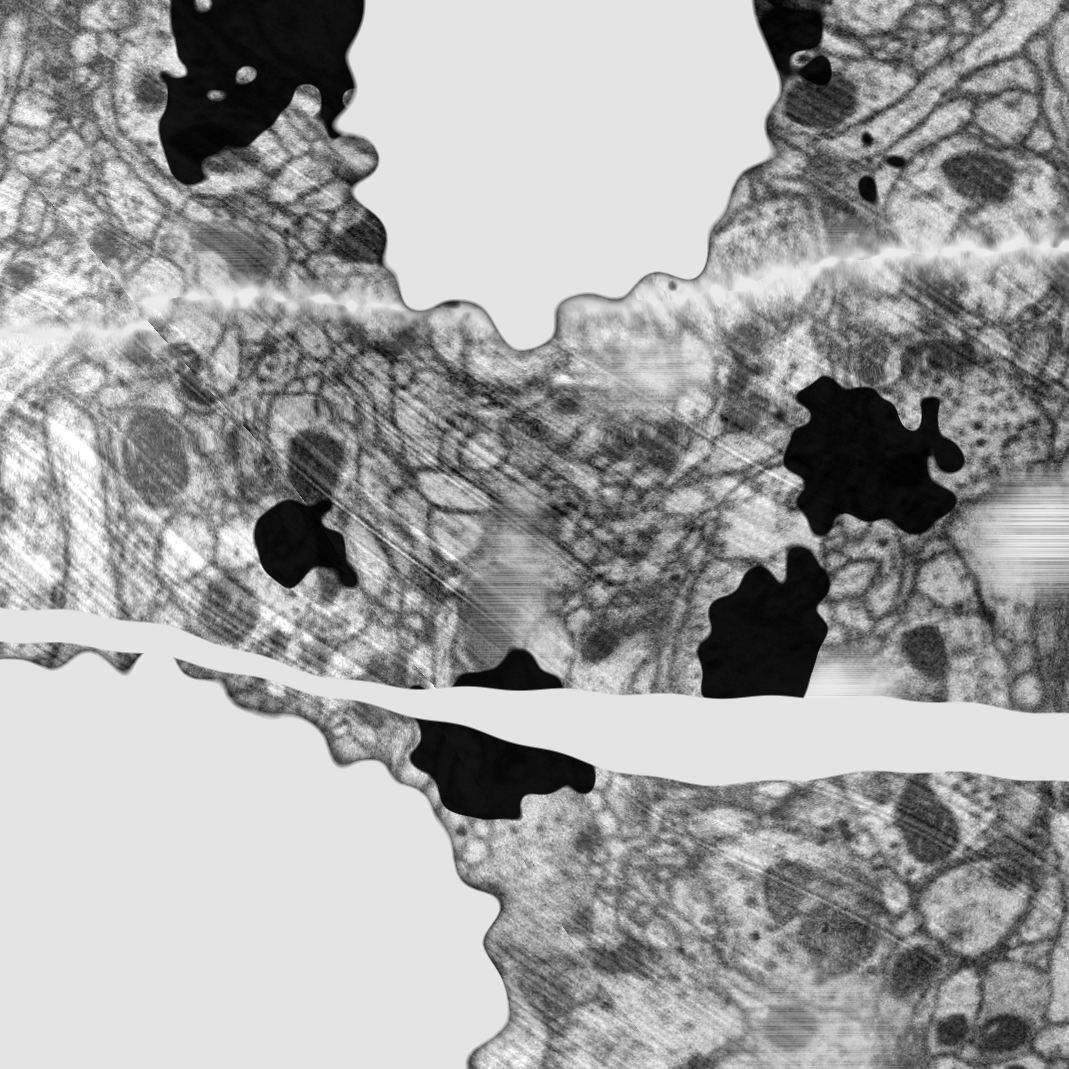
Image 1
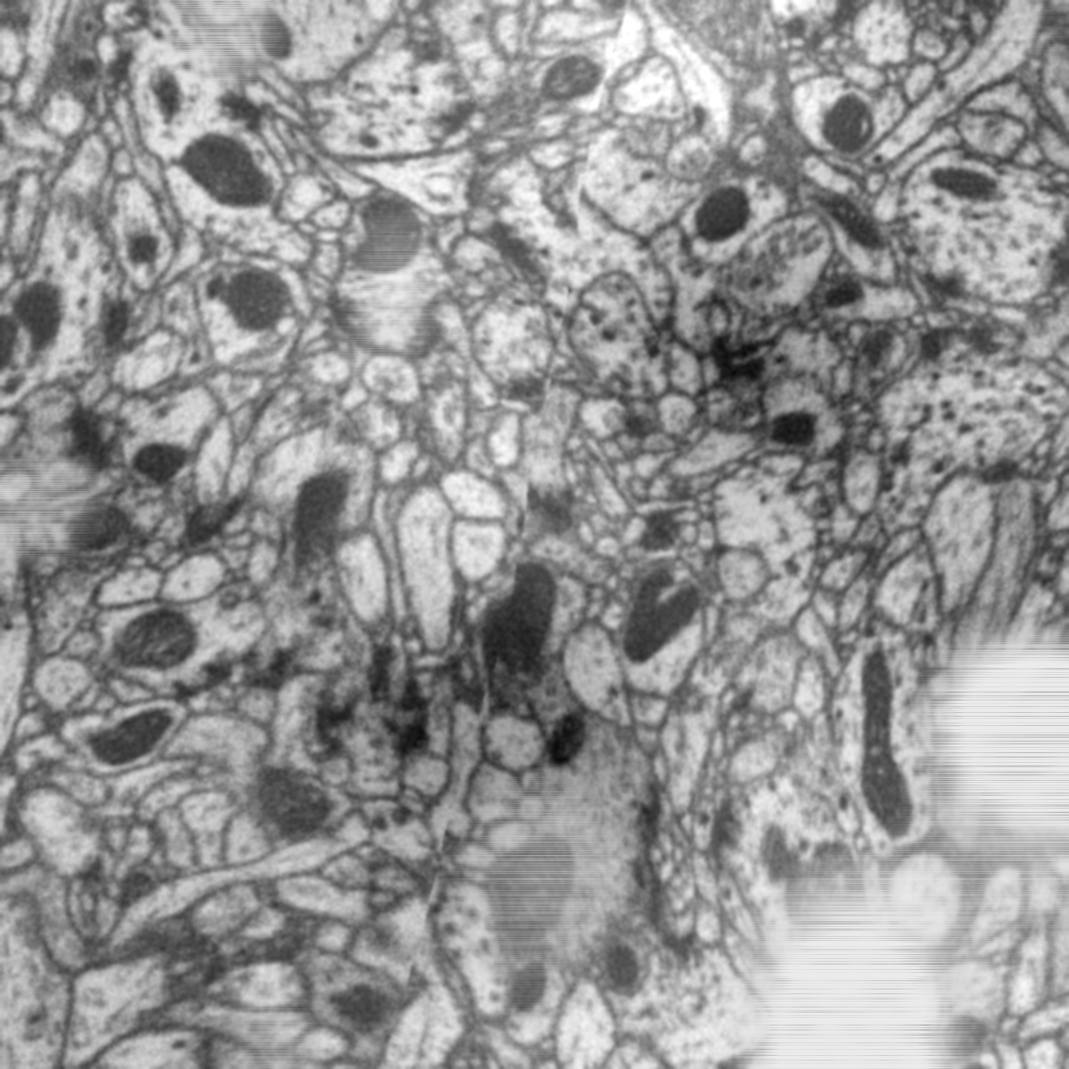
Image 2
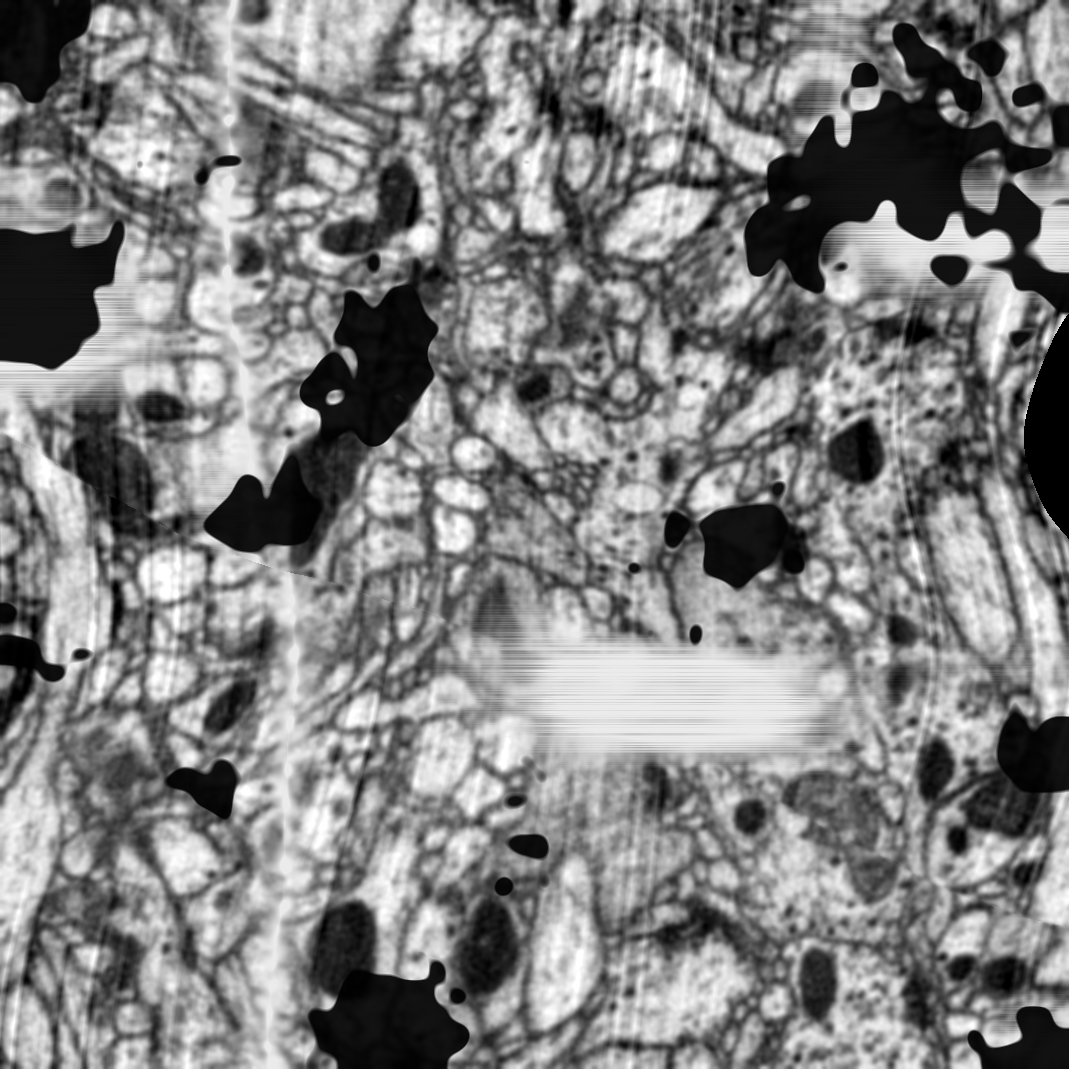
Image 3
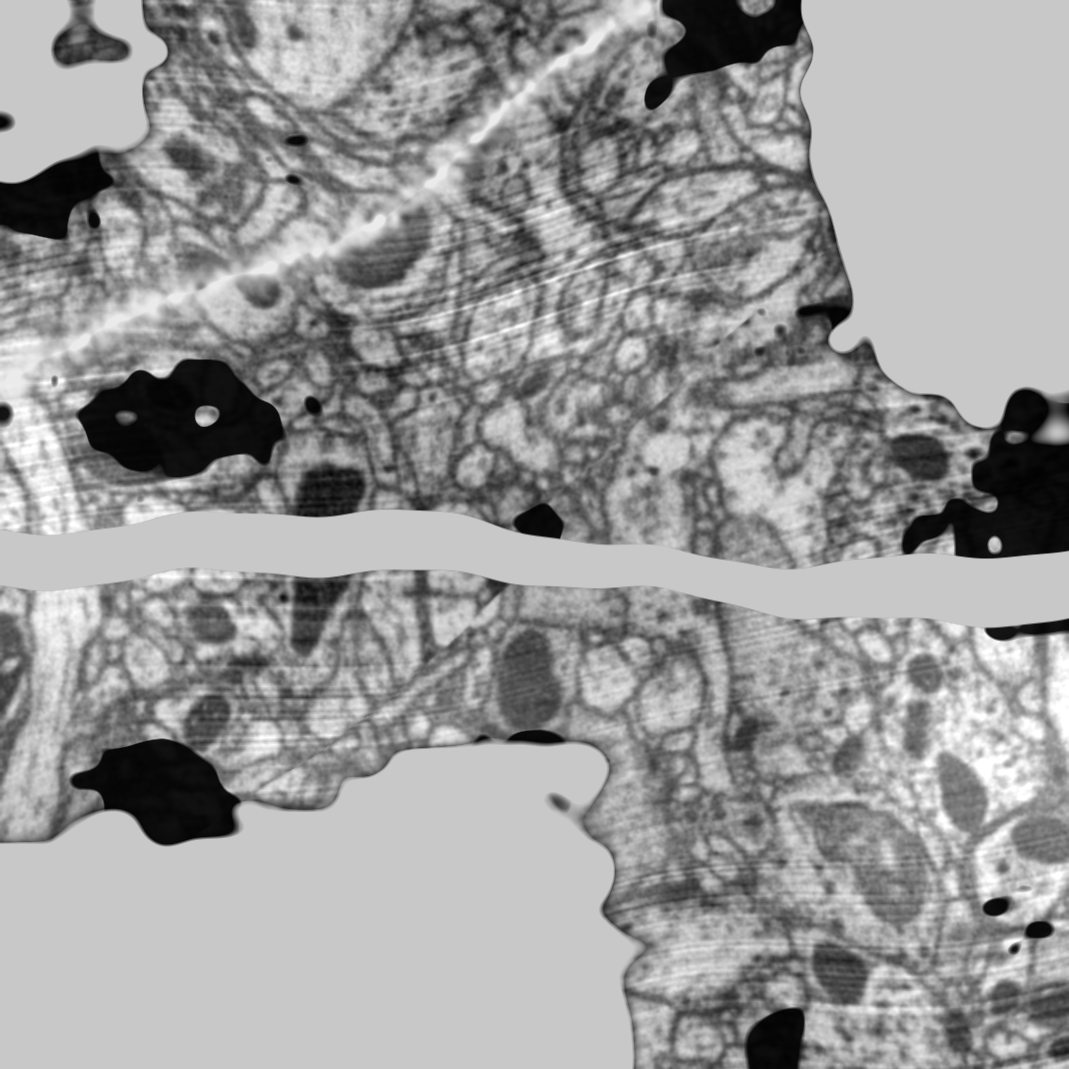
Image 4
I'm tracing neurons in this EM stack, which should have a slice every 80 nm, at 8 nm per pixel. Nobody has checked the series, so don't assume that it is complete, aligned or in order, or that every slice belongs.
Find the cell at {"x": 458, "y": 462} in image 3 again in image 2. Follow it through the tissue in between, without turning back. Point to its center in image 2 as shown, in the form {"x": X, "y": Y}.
{"x": 504, "y": 445}

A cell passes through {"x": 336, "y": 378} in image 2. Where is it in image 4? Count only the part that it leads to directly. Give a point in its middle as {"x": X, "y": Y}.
{"x": 317, "y": 363}

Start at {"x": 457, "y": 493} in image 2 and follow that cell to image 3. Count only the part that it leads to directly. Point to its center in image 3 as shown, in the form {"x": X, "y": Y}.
{"x": 460, "y": 493}

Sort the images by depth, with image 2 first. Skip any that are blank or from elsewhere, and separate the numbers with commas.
2, 1, 4, 3

